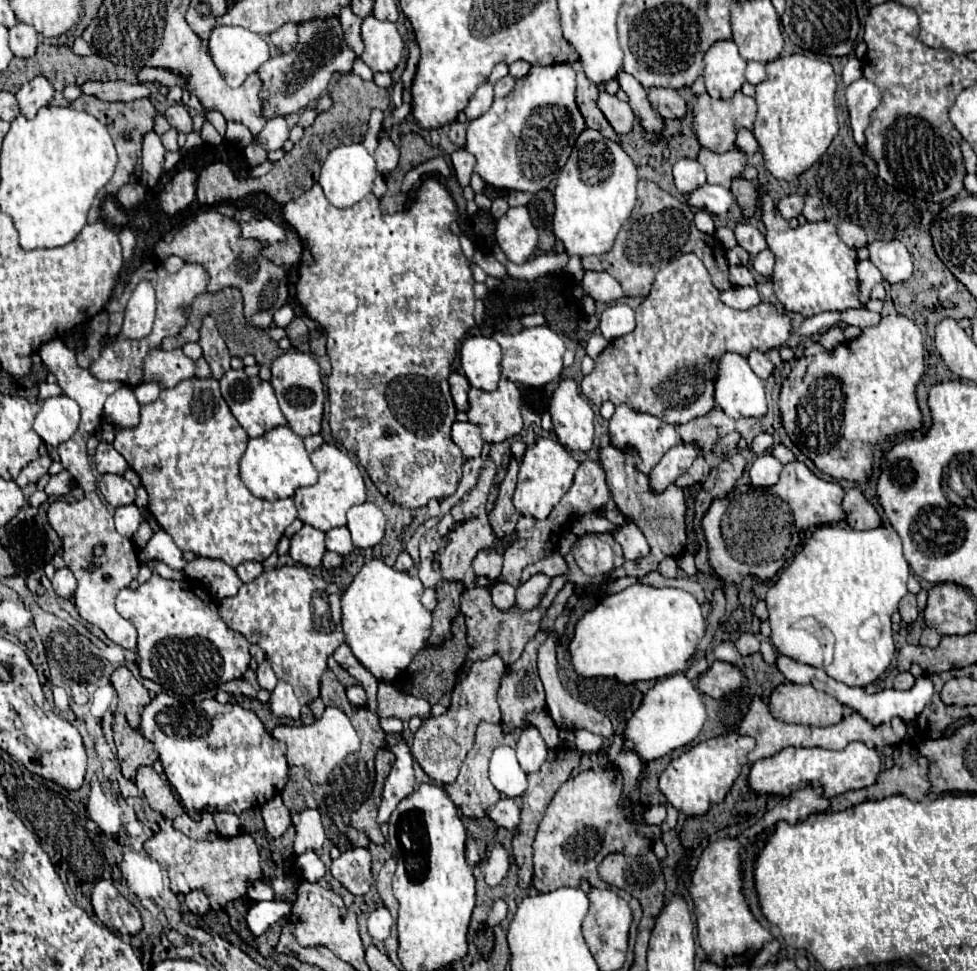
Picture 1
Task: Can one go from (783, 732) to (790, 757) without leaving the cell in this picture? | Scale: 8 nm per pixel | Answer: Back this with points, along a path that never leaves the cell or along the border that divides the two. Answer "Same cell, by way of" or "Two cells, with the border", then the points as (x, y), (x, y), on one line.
Two cells, with the border (750, 764), (754, 764), (760, 759), (772, 757), (772, 755), (779, 753), (786, 747), (844, 749)

